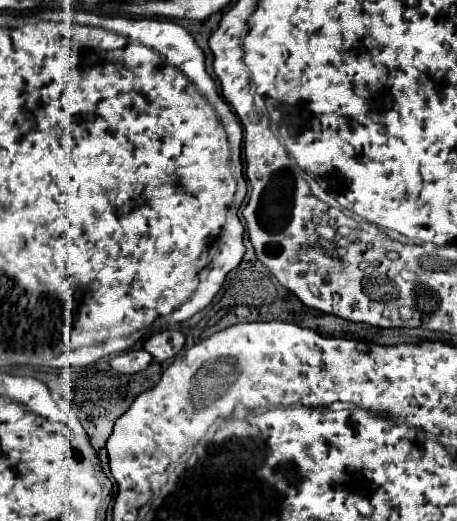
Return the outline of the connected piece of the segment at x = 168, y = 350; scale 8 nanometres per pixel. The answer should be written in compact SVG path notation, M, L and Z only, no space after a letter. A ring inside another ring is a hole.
M157 331L153 333L145 343L143 349L147 353L151 353L153 361L163 363L171 357L175 357L185 345L185 337L179 331Z

